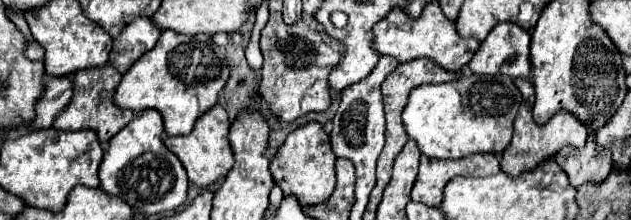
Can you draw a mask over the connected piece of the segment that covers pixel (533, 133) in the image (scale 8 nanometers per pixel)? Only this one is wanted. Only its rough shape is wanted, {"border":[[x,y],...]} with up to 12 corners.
{"border":[[517,79],[523,101],[501,171],[537,169],[565,145],[583,149],[587,127],[561,111],[549,123],[531,117],[529,79]]}

